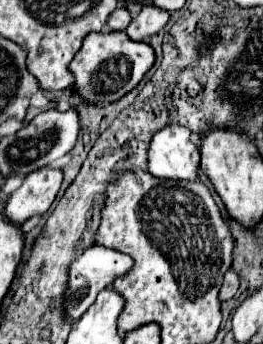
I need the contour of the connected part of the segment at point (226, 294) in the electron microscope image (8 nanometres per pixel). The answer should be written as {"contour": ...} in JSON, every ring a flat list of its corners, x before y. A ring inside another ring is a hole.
{"contour":[[228,269,226,275,224,275,224,281,222,281,222,287,220,287,220,301,232,299,236,295,236,291,238,291,238,285,240,285,238,275,232,269]]}

